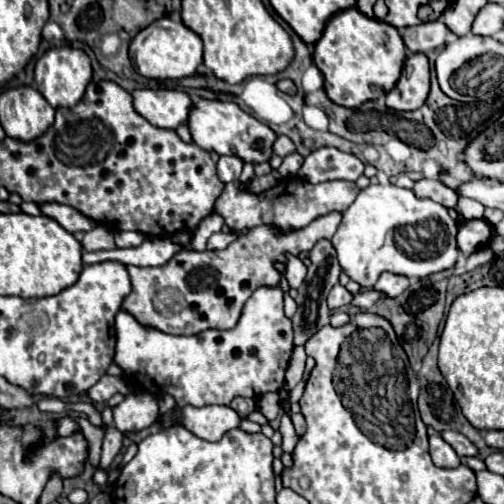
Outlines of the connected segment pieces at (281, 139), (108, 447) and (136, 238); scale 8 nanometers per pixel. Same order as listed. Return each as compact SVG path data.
M277 136L277 142L275 142L275 154L285 158L287 154L293 154L295 152L295 144L287 138L287 136Z
M103 426L105 428L105 438L103 438L103 448L101 448L101 462L99 462L99 468L103 470L109 470L111 462L115 460L115 456L121 452L123 444L123 434L119 430L115 430L113 426Z
M115 232L115 244L117 248L133 248L133 246L141 246L145 242L145 234L143 232Z

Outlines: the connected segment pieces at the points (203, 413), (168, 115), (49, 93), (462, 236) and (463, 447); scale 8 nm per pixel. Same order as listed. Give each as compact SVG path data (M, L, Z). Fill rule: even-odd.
M175 406L173 410L159 416L157 422L161 422L163 428L183 426L207 442L217 442L227 430L237 428L241 418L229 406Z
M135 90L133 104L143 118L165 130L177 130L185 124L193 108L191 96L179 90Z
M53 48L47 50L35 64L35 84L37 90L53 108L73 108L85 94L91 82L91 62L83 50L77 48Z
M467 220L465 224L459 226L457 248L467 258L475 250L487 246L491 238L493 238L493 226L485 224L483 220Z
M447 430L447 432L443 432L441 434L443 436L443 440L445 442L449 442L451 446L453 446L453 450L459 454L459 456L477 456L477 446L471 442L471 440L467 440L463 434L459 434L459 432L455 432L455 430Z

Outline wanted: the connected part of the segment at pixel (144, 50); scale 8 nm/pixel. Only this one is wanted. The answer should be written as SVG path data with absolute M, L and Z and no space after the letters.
M171 18L155 20L151 26L143 28L131 42L129 54L135 70L153 80L179 80L185 76L193 76L197 66L203 62L203 42L201 38L189 30L183 22L175 22Z

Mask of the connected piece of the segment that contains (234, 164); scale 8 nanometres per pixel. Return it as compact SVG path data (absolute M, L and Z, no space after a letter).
M221 156L217 162L217 176L223 184L229 184L229 182L235 182L239 178L241 168L243 168L243 164L239 162L239 158Z

